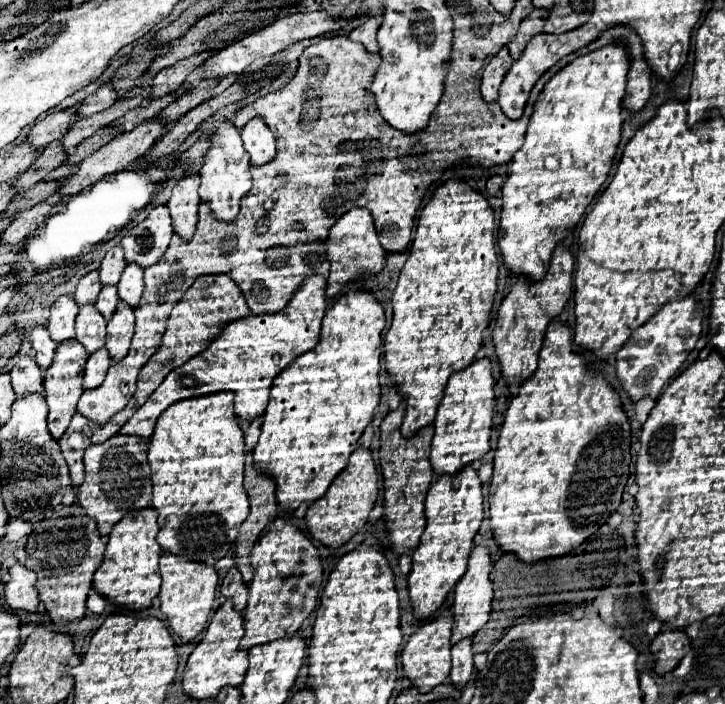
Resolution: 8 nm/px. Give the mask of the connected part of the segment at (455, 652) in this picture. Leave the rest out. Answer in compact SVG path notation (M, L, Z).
M462 640L460 644L452 646L452 672L450 672L450 684L456 688L464 688L470 680L474 662L472 662L472 640Z

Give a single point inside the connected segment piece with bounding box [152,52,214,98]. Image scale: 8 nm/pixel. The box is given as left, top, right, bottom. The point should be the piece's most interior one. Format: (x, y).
(167, 80)

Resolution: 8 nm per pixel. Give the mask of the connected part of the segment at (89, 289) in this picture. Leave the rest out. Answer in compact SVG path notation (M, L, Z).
M90 272L84 278L80 278L76 292L74 292L74 300L76 300L78 306L96 304L100 290L102 290L102 284L100 284L100 278L98 278L98 272Z

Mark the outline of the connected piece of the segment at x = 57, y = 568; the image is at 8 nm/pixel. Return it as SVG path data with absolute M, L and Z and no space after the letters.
M84 514L56 518L56 520L42 520L42 522L34 524L34 532L28 536L28 544L26 544L26 552L28 552L26 568L34 570L38 574L38 582L36 582L38 598L44 602L46 612L52 622L56 622L56 624L58 622L78 622L86 616L86 598L92 588L92 576L94 576L96 568L100 566L100 560L104 560L104 548L106 548L106 542L96 532L96 522L88 520L88 516L84 516Z

